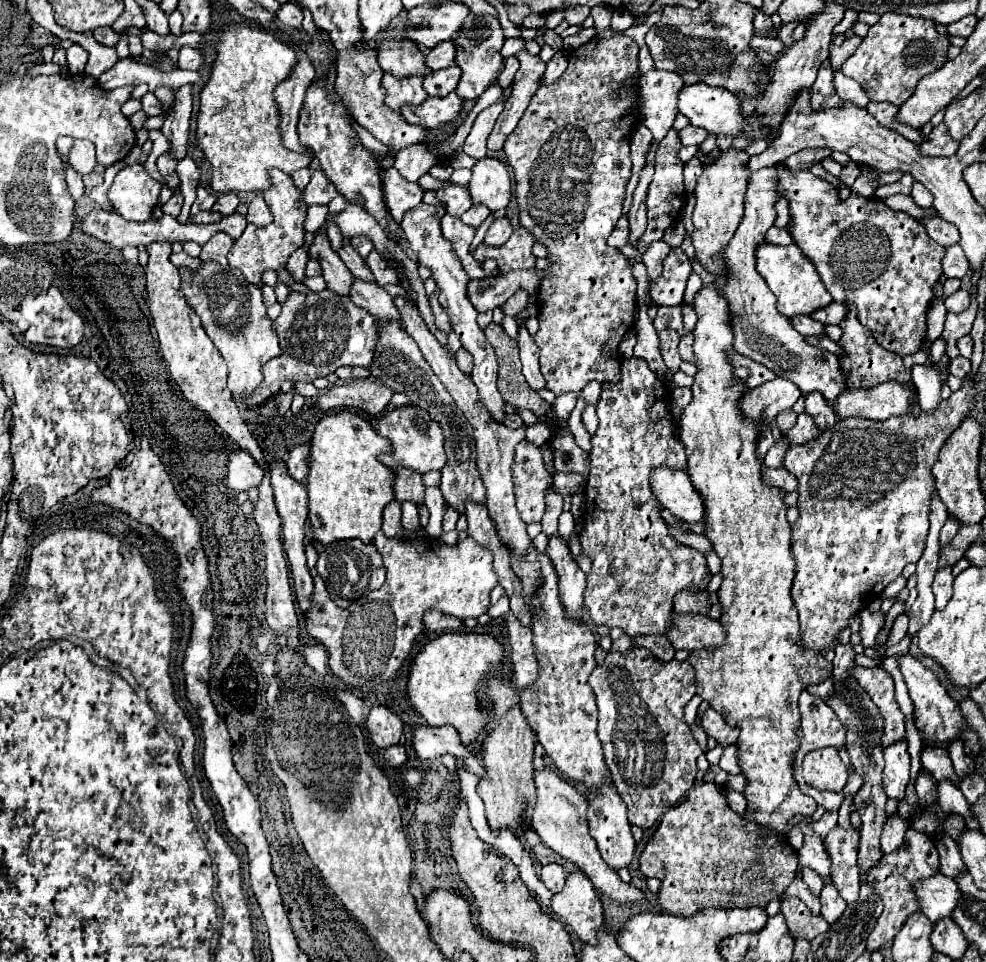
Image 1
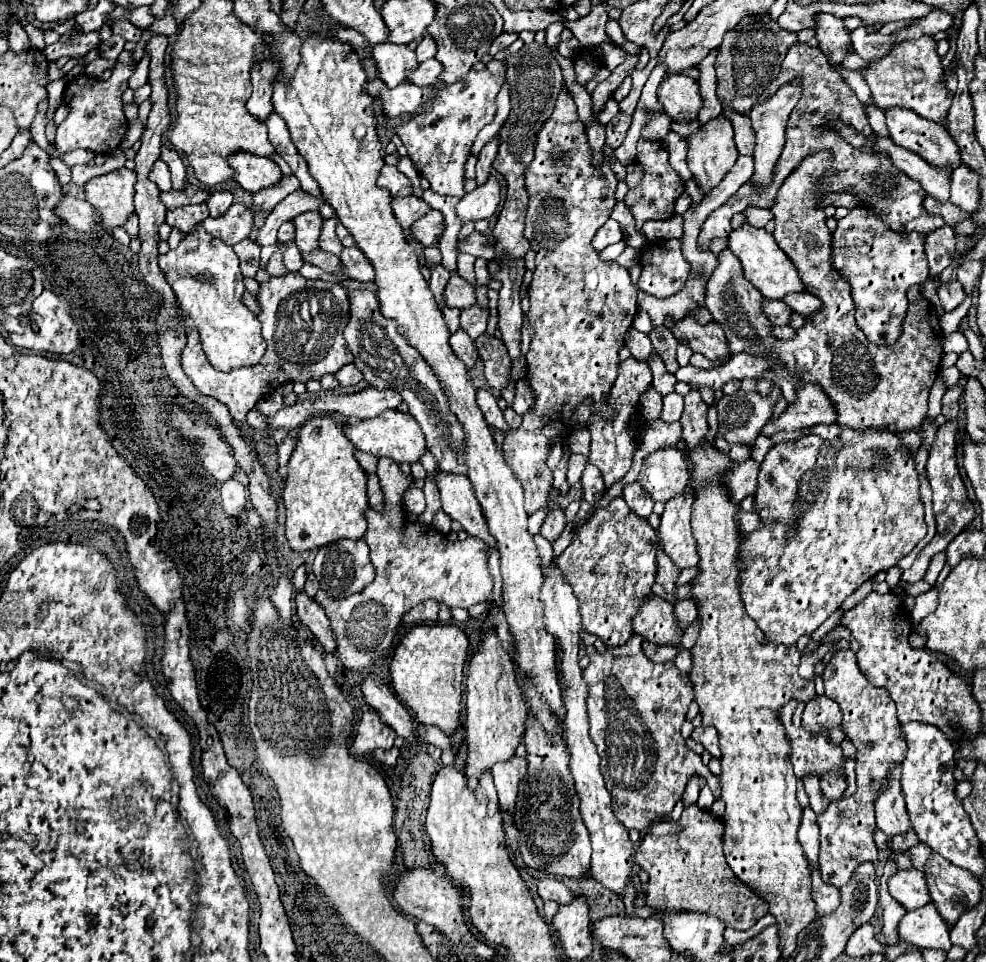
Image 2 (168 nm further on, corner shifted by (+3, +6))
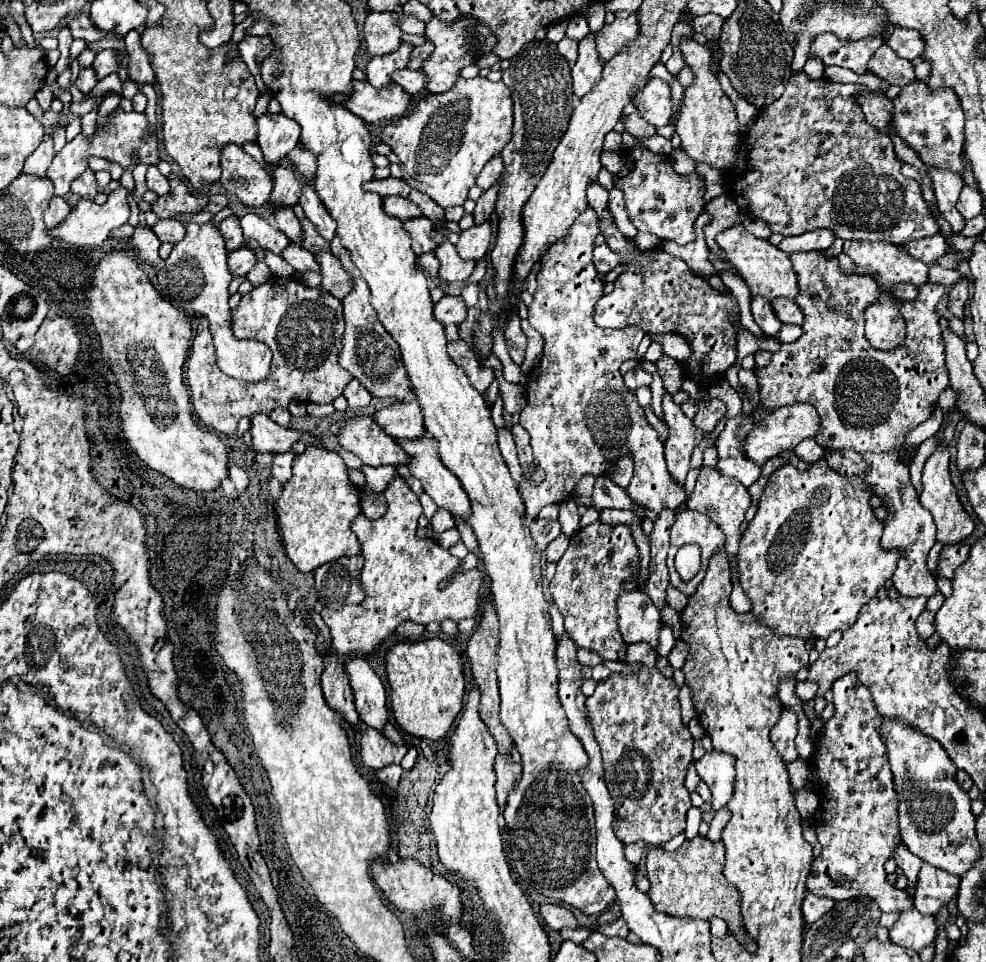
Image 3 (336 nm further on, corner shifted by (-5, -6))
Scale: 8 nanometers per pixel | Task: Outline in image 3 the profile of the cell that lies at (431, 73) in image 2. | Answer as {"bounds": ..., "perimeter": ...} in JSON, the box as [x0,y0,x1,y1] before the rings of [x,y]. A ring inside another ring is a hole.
{"bounds":[393,68,427,96],"perimeter":[[[405,68],[401,72],[395,72],[393,80],[395,80],[395,84],[399,84],[405,92],[409,92],[413,96],[419,94],[419,92],[423,92],[427,88],[427,74],[423,70],[413,72],[413,70]]]}

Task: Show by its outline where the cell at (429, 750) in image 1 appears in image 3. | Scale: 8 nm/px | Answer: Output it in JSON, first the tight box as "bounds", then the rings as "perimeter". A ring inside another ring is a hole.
{"bounds":[345,658,389,732],"perimeter":[[[353,658],[345,664],[345,670],[349,672],[359,718],[377,732],[383,732],[385,724],[389,722],[387,694],[383,682],[363,658]]]}

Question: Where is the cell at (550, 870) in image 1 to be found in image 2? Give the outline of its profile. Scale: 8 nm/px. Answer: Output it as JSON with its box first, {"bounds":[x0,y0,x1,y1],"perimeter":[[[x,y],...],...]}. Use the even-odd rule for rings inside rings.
{"bounds":[539,876,571,904],"perimeter":[[[545,876],[539,880],[539,896],[541,900],[555,900],[557,904],[571,902],[571,890],[555,876]]]}

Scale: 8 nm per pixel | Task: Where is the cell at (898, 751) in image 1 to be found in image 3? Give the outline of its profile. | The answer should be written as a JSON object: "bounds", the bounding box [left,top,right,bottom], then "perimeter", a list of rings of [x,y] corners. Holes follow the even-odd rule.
{"bounds":[893,842,923,892],"perimeter":[[[899,842],[899,844],[895,846],[895,850],[893,850],[893,860],[895,860],[897,866],[903,870],[903,874],[909,878],[909,886],[907,886],[907,890],[913,892],[913,888],[915,888],[915,880],[917,880],[917,872],[919,872],[921,866],[923,866],[921,858],[915,856],[915,854],[911,854],[909,848],[905,848],[905,844]]]}

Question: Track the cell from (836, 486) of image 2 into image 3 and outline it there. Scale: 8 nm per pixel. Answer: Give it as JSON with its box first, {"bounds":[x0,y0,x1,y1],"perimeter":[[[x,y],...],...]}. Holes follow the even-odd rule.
{"bounds":[739,458,901,642],"perimeter":[[[821,458],[817,462],[813,462],[807,470],[797,470],[791,464],[781,466],[771,478],[769,484],[759,500],[759,508],[755,518],[749,522],[747,532],[741,538],[741,546],[739,546],[739,582],[743,586],[743,592],[747,594],[747,598],[751,600],[751,614],[763,624],[767,626],[771,632],[781,634],[781,636],[793,636],[793,638],[801,638],[805,642],[815,642],[819,638],[827,638],[831,632],[835,630],[845,630],[849,624],[853,624],[853,620],[857,620],[857,614],[861,610],[863,604],[867,604],[871,598],[875,598],[877,590],[881,586],[885,586],[887,580],[891,580],[895,568],[897,568],[897,560],[901,556],[901,552],[897,548],[893,550],[885,550],[881,546],[881,536],[883,536],[883,520],[879,520],[875,516],[875,510],[871,506],[871,498],[873,498],[873,488],[867,486],[861,478],[851,476],[845,478],[839,472],[835,472],[833,468],[829,468],[827,460]]]}

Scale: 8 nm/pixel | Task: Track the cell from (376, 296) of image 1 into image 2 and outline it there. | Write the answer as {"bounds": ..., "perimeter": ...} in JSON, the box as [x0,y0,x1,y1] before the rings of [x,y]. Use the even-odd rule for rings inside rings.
{"bounds":[301,248,343,272],"perimeter":[[[317,248],[317,252],[309,252],[309,256],[301,256],[301,258],[303,258],[305,264],[319,266],[319,268],[323,268],[325,272],[341,272],[341,270],[343,270],[337,256],[325,252],[325,250],[319,250],[319,248]]]}

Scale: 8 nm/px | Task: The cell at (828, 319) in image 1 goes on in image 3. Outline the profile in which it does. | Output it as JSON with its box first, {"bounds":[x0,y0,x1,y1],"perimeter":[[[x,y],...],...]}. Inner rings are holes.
{"bounds":[771,300,805,326],"perimeter":[[[773,300],[771,306],[773,306],[773,310],[777,312],[777,316],[779,316],[779,320],[783,324],[797,324],[797,326],[801,326],[803,320],[805,320],[801,308],[793,300]]]}

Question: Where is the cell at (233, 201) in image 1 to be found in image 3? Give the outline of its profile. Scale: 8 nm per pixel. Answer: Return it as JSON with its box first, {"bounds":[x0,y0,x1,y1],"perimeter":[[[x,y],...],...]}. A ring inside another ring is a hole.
{"bounds":[219,214,243,250],"perimeter":[[[231,214],[229,218],[225,218],[225,220],[219,224],[219,232],[221,232],[221,236],[225,238],[227,250],[241,248],[241,244],[243,244],[243,232],[241,232],[237,214]]]}

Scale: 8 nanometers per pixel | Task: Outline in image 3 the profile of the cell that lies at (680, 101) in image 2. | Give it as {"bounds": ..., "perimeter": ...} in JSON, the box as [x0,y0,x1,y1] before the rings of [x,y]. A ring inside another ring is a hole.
{"bounds":[633,78,673,128],"perimeter":[[[651,78],[641,90],[637,90],[633,100],[637,102],[641,116],[649,124],[653,124],[655,128],[669,124],[673,112],[673,96],[667,82]]]}

